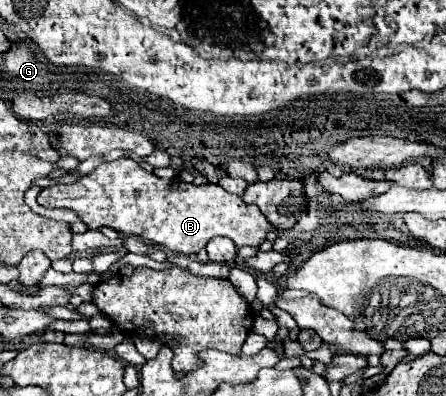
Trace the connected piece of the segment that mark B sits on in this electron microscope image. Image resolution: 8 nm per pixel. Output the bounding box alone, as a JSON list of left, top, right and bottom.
[37,158,273,254]

